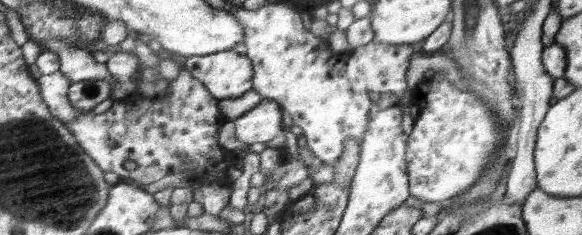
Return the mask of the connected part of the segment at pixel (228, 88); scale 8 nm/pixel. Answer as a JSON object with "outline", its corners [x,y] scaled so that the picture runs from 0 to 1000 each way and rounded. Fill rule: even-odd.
{"outline":[[[402,213],[359,234],[332,234],[318,260],[316,294],[335,336],[347,340],[369,421],[411,413],[435,379],[433,255]]]}

